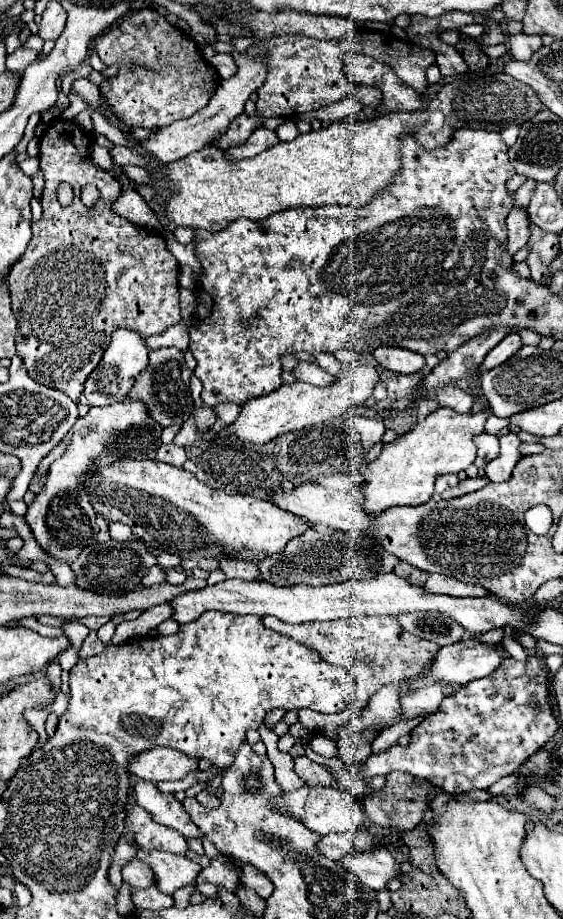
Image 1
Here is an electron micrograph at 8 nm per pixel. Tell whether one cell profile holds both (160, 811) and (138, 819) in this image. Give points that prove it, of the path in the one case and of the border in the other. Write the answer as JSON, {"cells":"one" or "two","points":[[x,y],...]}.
{"cells":"two","points":[[137,804],[143,807],[143,809],[157,823],[176,829],[187,840]]}

